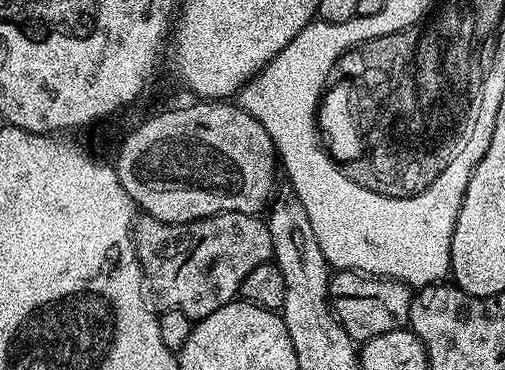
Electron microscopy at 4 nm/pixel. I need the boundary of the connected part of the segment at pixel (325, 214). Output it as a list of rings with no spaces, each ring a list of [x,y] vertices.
[[[357,16],[344,23],[315,19],[262,68],[260,79],[270,87],[272,113],[278,117],[276,153],[286,160],[293,192],[301,198],[304,211],[308,211],[312,235],[316,235],[316,243],[320,243],[331,270],[353,269],[371,277],[403,281],[411,287],[433,285],[450,273],[452,235],[472,171],[482,158],[478,148],[467,148],[467,153],[455,157],[453,154],[442,166],[438,185],[430,193],[422,193],[418,201],[382,201],[382,197],[357,189],[340,176],[314,141],[314,101],[318,100],[324,79],[346,45],[361,37],[374,37],[377,28],[375,17]]]

